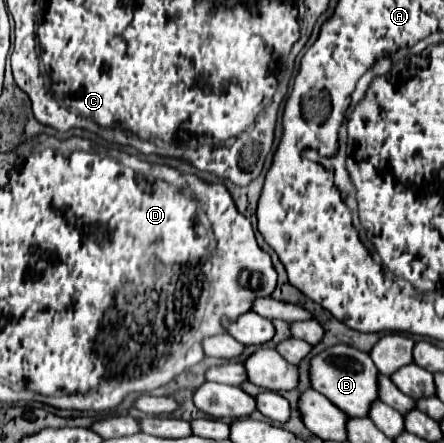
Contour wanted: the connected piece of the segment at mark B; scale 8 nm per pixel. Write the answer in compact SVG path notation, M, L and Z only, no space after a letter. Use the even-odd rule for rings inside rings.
M335 344L311 356L309 382L313 390L329 398L347 416L367 416L373 400L377 400L377 368L373 360L369 360L369 354L347 344Z

